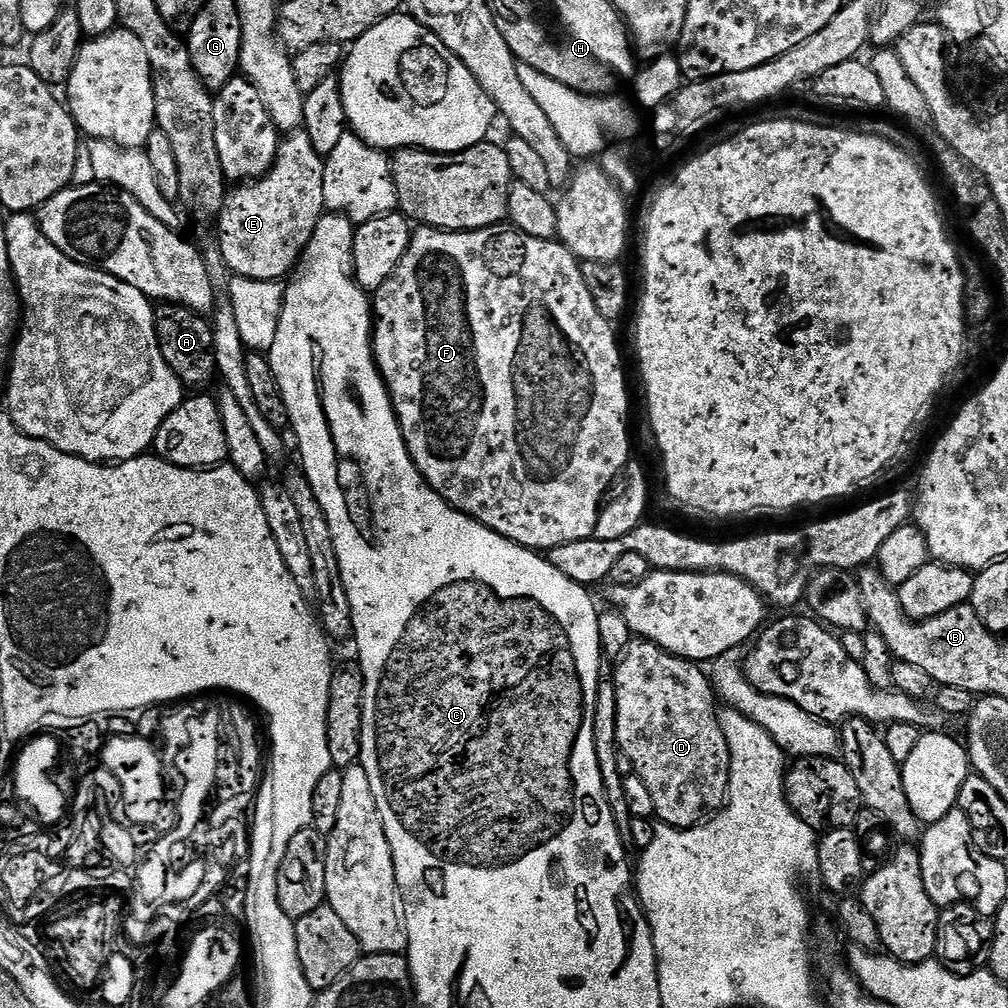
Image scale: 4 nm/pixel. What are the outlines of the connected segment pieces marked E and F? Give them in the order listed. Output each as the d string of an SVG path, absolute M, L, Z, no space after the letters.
M297 130L283 137L276 162L267 174L233 187L225 195L224 211L218 217L218 247L232 276L283 281L295 269L314 234L314 226L326 212L324 164L325 157L314 150L307 133Z
M420 226L413 231L410 246L406 250L406 254L402 256L402 262L398 262L394 274L390 274L390 278L386 278L386 282L382 282L382 286L374 293L374 299L371 301L374 313L372 352L376 356L376 368L380 372L385 386L388 387L388 393L396 411L396 421L400 424L402 438L406 442L414 466L418 466L422 478L451 508L457 508L462 514L466 514L470 519L477 520L482 526L494 530L499 536L504 536L506 539L522 545L523 548L533 550L551 550L558 546L566 546L566 542L593 539L596 535L596 523L600 517L600 509L609 495L608 487L615 482L616 475L627 466L628 455L632 452L632 444L628 441L628 384L624 381L624 368L620 365L620 348L616 345L616 332L612 329L615 327L613 321L598 314L598 306L594 306L594 298L590 298L590 290L586 290L586 278L582 274L580 265L581 261L577 260L576 255L565 244L561 244L559 239L530 238L526 233L518 232L511 226L479 228L473 232L444 232L440 228Z

